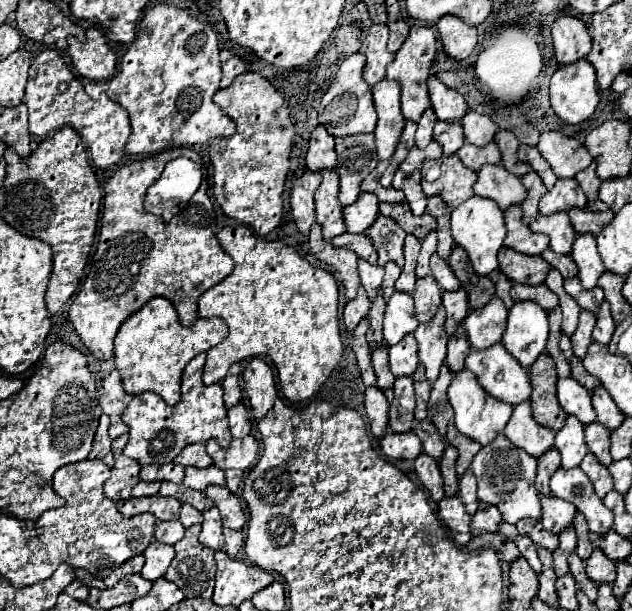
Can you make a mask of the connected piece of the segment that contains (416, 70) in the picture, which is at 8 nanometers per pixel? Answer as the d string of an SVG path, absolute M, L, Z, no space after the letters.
M411 27L407 41L401 45L401 49L395 53L395 59L387 65L387 77L395 79L401 85L401 111L405 119L419 121L421 113L429 107L429 95L427 95L427 77L429 77L429 65L435 57L435 33L429 27Z

